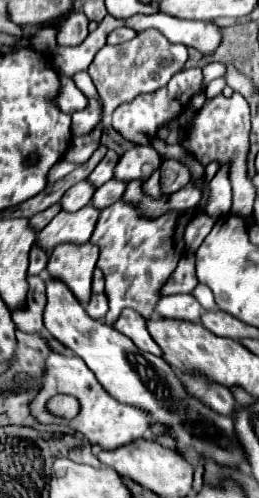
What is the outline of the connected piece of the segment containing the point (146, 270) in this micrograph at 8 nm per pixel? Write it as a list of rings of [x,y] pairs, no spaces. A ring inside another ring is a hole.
[[[117,201],[113,207],[101,211],[101,219],[91,235],[91,243],[97,243],[101,257],[97,267],[105,273],[105,295],[109,299],[107,325],[113,325],[123,309],[135,309],[141,317],[151,319],[155,305],[161,299],[159,291],[175,271],[183,251],[183,231],[197,211],[167,211],[159,217],[147,217],[139,207],[127,201]]]

